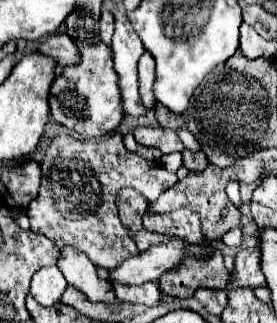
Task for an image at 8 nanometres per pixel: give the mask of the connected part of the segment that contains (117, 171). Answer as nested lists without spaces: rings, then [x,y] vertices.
[[[62,133],[52,139],[40,165],[40,193],[26,209],[32,231],[54,241],[58,249],[64,245],[78,247],[78,251],[86,253],[94,265],[106,267],[108,271],[138,253],[130,231],[118,217],[118,191],[132,187],[148,201],[156,201],[160,193],[172,187],[178,179],[176,173],[166,171],[162,165],[126,151],[120,133],[84,141]]]

